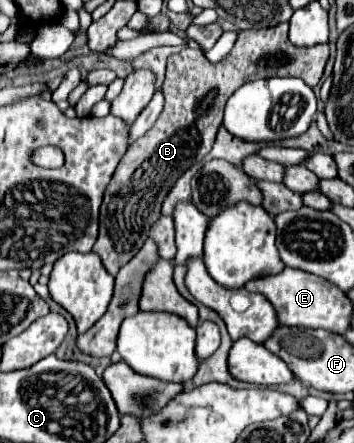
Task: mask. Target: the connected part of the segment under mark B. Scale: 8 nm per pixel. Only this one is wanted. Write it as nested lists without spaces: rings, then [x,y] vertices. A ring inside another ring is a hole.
[[[281,22],[271,28],[259,28],[259,30],[241,30],[237,36],[237,42],[233,50],[219,62],[209,62],[203,52],[195,48],[183,48],[179,54],[173,54],[167,62],[167,78],[163,82],[165,92],[165,108],[151,130],[147,130],[141,138],[137,138],[125,152],[125,156],[119,160],[117,170],[111,178],[111,184],[105,190],[105,198],[101,204],[101,216],[99,216],[99,238],[93,246],[93,252],[97,252],[103,260],[103,266],[109,274],[117,274],[123,264],[127,264],[143,246],[143,242],[149,236],[149,228],[159,220],[161,216],[161,204],[179,180],[179,176],[189,170],[193,164],[201,162],[213,142],[215,136],[223,124],[223,108],[229,96],[243,86],[245,82],[257,80],[257,78],[269,78],[269,76],[295,76],[301,78],[311,88],[319,82],[325,62],[329,58],[329,46],[327,44],[315,44],[315,46],[293,46],[287,36],[289,22]]]

